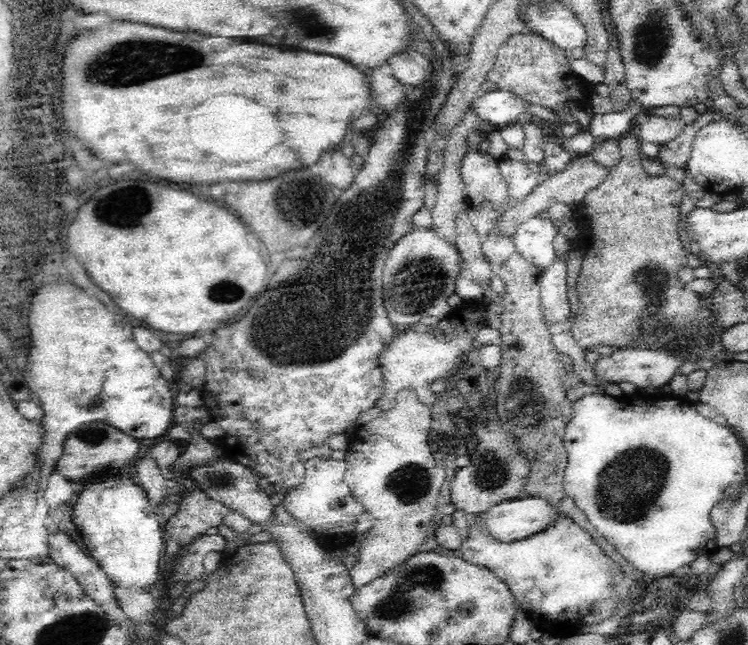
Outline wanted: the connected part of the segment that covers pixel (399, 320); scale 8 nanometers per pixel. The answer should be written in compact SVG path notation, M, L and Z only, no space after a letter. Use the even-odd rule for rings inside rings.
M428 227L413 229L408 236L402 238L392 250L390 250L382 276L383 304L387 311L390 322L398 324L400 328L414 323L420 323L425 316L434 316L436 320L442 320L452 312L446 300L451 294L455 294L455 280L458 278L460 264L457 254L450 245L442 238L436 236Z

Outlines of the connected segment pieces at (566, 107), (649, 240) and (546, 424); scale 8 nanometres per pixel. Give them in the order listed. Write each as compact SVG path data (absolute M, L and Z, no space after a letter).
M532 33L511 36L496 50L491 67L486 73L486 82L496 91L509 92L524 104L532 103L552 110L558 124L578 123L576 112L591 109L590 96L594 96L597 84L580 78L572 68L571 53L552 42Z
M634 129L630 132L625 130L620 139L621 157L615 164L612 170L612 174L599 182L596 186L591 186L582 197L582 200L573 205L572 219L576 222L579 228L578 242L574 244L575 248L581 252L582 264L580 264L580 272L578 272L578 278L576 278L576 294L578 294L578 316L575 319L575 323L571 328L571 332L574 335L574 344L578 346L578 350L582 350L585 355L594 353L594 350L602 348L602 346L608 346L608 348L616 351L632 351L632 350L648 350L656 351L658 353L666 353L670 357L681 358L682 364L684 362L696 362L697 368L698 362L704 362L704 360L710 360L710 362L716 362L716 360L726 360L726 350L723 346L723 337L727 332L728 327L720 327L717 322L717 313L715 307L710 300L710 297L700 296L692 290L688 290L688 284L682 282L678 278L678 271L681 267L687 264L686 255L679 245L679 240L676 236L677 222L680 216L680 205L682 204L682 184L666 175L655 177L652 176L643 165L643 159L646 157L643 152L643 141Z
M516 251L497 271L497 276L504 281L506 288L504 288L502 298L498 301L498 304L504 308L504 312L501 314L502 322L498 330L503 344L500 349L501 361L495 373L496 413L500 416L502 430L508 436L512 436L521 460L529 468L524 484L521 486L519 498L541 498L548 503L548 506L557 508L562 498L567 496L563 487L563 479L568 464L568 455L563 442L567 425L575 414L574 401L567 398L567 388L564 384L564 376L568 375L568 367L559 360L559 352L551 340L553 332L548 329L540 317L542 314L540 313L541 272Z

